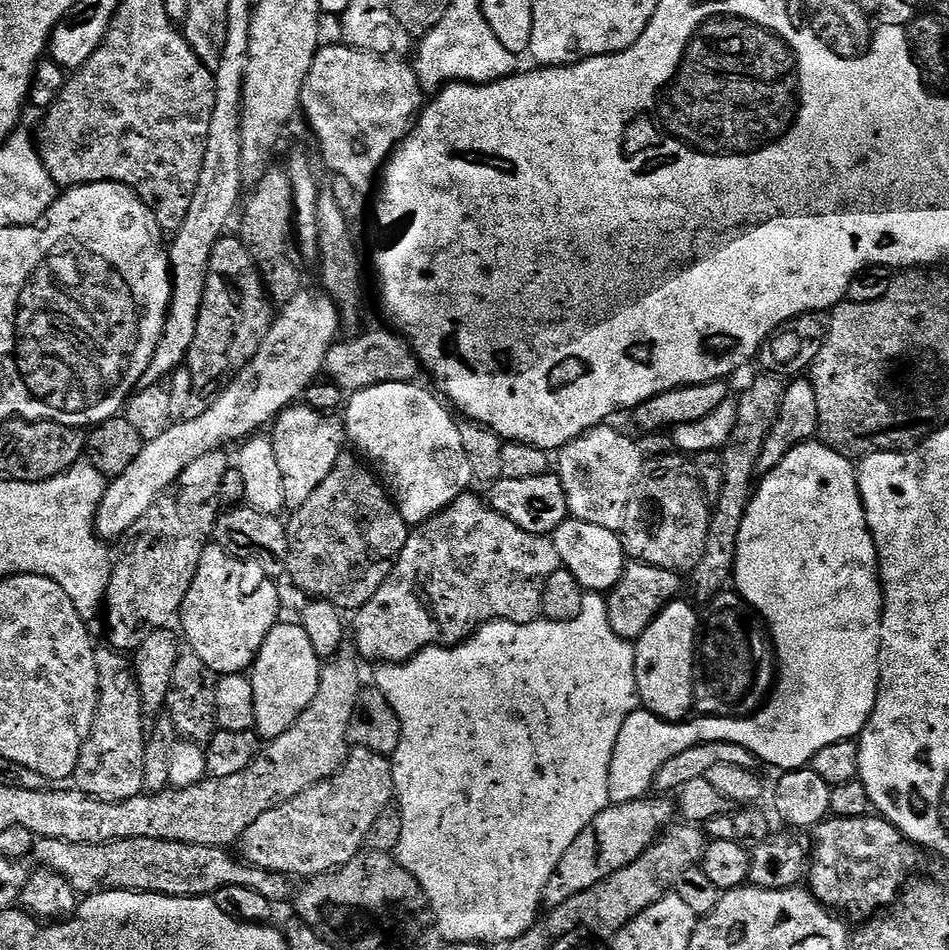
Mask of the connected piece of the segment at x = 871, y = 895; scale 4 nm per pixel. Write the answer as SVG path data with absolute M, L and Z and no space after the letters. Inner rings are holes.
M879 814L832 816L816 825L814 835L816 845L810 848L807 887L825 908L853 916L856 922L891 909L916 868L917 845Z

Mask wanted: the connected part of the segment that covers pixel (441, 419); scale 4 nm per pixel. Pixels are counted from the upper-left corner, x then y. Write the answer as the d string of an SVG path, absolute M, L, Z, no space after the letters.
M413 381L372 385L353 393L345 403L346 412L342 414L347 441L353 443L374 467L375 473L382 476L383 485L410 526L423 524L447 508L469 489L467 487L474 480L466 458L462 458L462 464L448 470L446 466L438 466L444 470L434 470L436 466L430 466L428 460L422 462L422 458L434 458L432 450L438 450L438 428L444 428L448 436L454 436L458 456L462 456L464 450L460 427L457 421L454 422L453 413L431 389L428 391L418 385Z

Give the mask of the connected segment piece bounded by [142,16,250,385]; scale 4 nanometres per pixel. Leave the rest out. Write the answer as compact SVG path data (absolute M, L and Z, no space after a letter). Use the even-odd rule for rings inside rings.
M244 16L244 28L240 28L240 32L244 32L244 44L240 44L240 48L225 48L219 66L214 70L215 104L211 112L206 154L203 155L202 170L182 226L172 236L172 240L175 240L172 248L170 246L172 300L168 303L168 313L164 318L160 341L154 350L154 356L150 358L150 366L146 366L142 377L145 385L159 385L185 363L188 347L194 340L194 330L198 328L198 314L202 306L210 250L223 235L224 226L234 208L237 209L241 197L240 188L242 189L243 180L240 108L241 90L248 61L249 22L250 19Z

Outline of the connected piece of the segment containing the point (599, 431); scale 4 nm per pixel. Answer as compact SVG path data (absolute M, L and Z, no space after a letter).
M612 426L591 428L559 449L554 460L554 472L561 482L571 519L619 533L636 479L646 467L646 456L640 453L639 446L630 437L623 436L616 428L608 427Z

